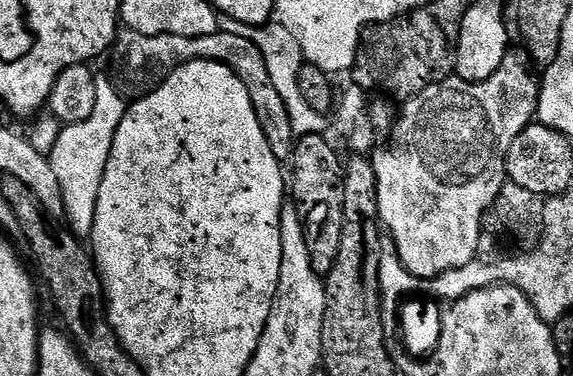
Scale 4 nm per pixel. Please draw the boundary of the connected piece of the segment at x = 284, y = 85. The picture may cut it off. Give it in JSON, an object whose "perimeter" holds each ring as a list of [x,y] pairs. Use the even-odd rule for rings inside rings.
{"perimeter":[[[222,17],[219,22],[220,29],[231,36],[243,36],[243,40],[251,40],[259,52],[263,52],[263,60],[267,60],[267,72],[271,72],[271,80],[275,84],[275,89],[279,91],[283,104],[287,104],[287,112],[291,116],[291,128],[294,135],[302,136],[304,134],[322,134],[327,130],[326,115],[315,112],[307,100],[303,100],[303,92],[299,92],[299,72],[303,65],[299,40],[287,32],[287,28],[278,25],[275,32],[277,38],[273,35],[272,25],[248,26],[234,18]]]}

